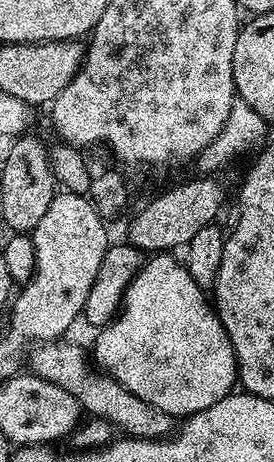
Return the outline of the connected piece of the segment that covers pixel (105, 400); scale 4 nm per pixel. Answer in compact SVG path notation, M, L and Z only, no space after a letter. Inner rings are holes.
M66 342L37 344L28 355L29 366L34 366L31 367L32 374L44 377L44 381L52 381L52 385L60 385L60 389L68 389L68 393L76 397L87 416L105 419L118 429L123 427L127 436L136 439L165 439L175 430L175 416L164 413L164 409L156 409L156 405L148 405L148 401L140 401L136 393L128 393L128 389L124 389L111 375L94 368L87 352L85 355L76 344Z

